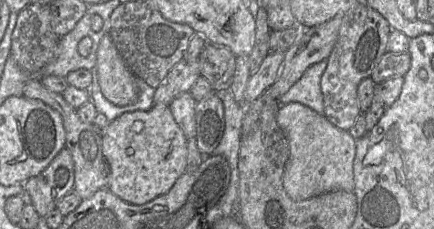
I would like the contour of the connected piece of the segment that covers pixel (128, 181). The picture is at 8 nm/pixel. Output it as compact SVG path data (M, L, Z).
M153 105L147 111L126 112L111 121L102 136L102 153L110 167L106 188L133 205L142 205L166 194L187 168L187 138L166 105Z

